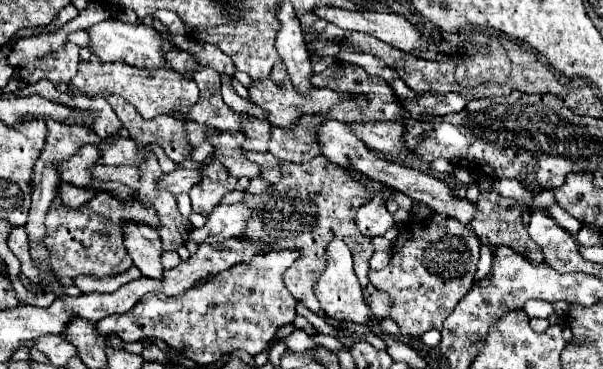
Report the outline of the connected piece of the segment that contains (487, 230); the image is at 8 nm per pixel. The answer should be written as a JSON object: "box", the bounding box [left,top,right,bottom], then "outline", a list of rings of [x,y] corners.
{"box":[468,190,542,264],"outline":[[[488,190],[488,192],[480,192],[480,196],[476,200],[476,214],[474,214],[472,222],[468,224],[468,228],[474,230],[480,244],[490,246],[490,250],[496,250],[498,246],[504,246],[504,244],[514,244],[514,246],[510,246],[514,252],[528,258],[528,262],[540,264],[542,252],[528,236],[528,220],[530,220],[530,210],[526,206],[522,206],[520,202],[510,200],[510,198],[502,198],[496,192]]]}

